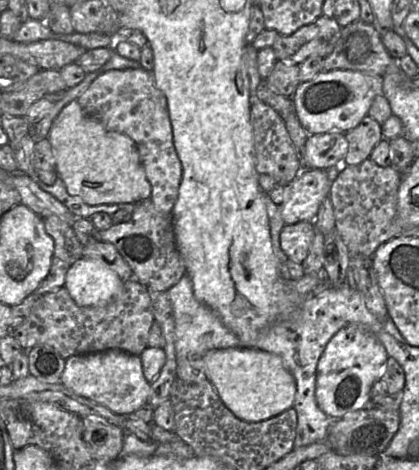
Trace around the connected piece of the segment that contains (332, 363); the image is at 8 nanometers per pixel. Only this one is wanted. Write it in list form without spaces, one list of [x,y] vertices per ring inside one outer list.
[[[361,324],[341,328],[327,343],[316,370],[316,401],[320,409],[331,418],[365,407],[370,400],[370,389],[385,370],[388,354],[377,337]]]

